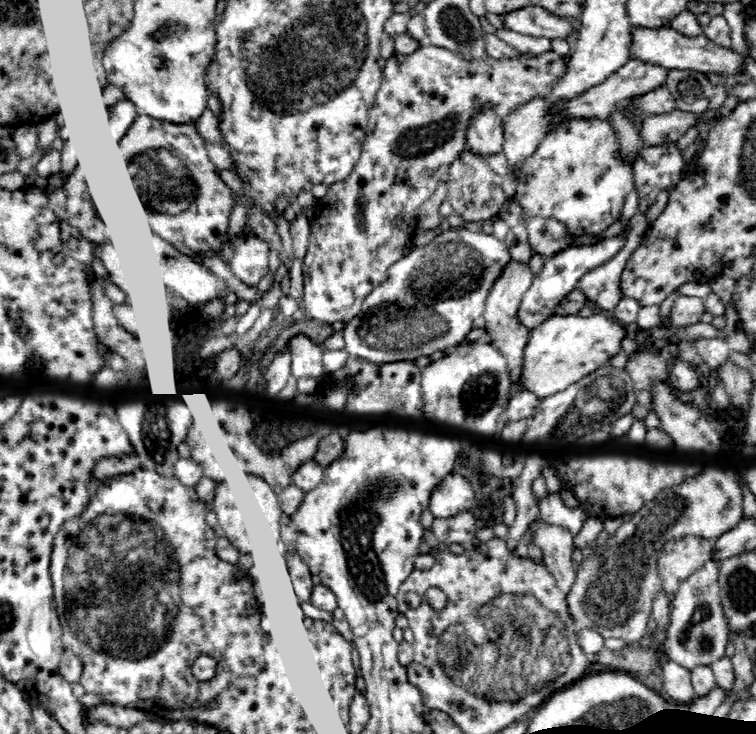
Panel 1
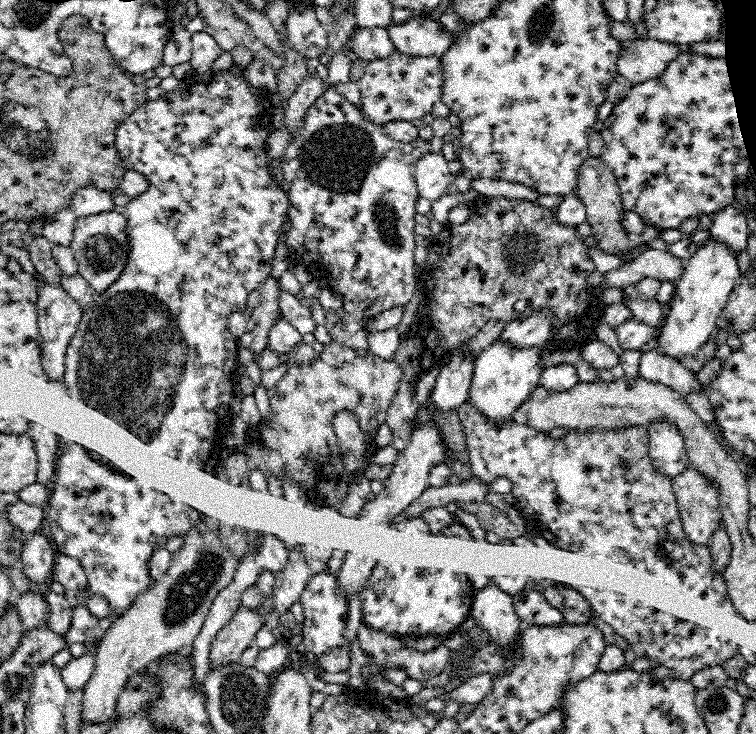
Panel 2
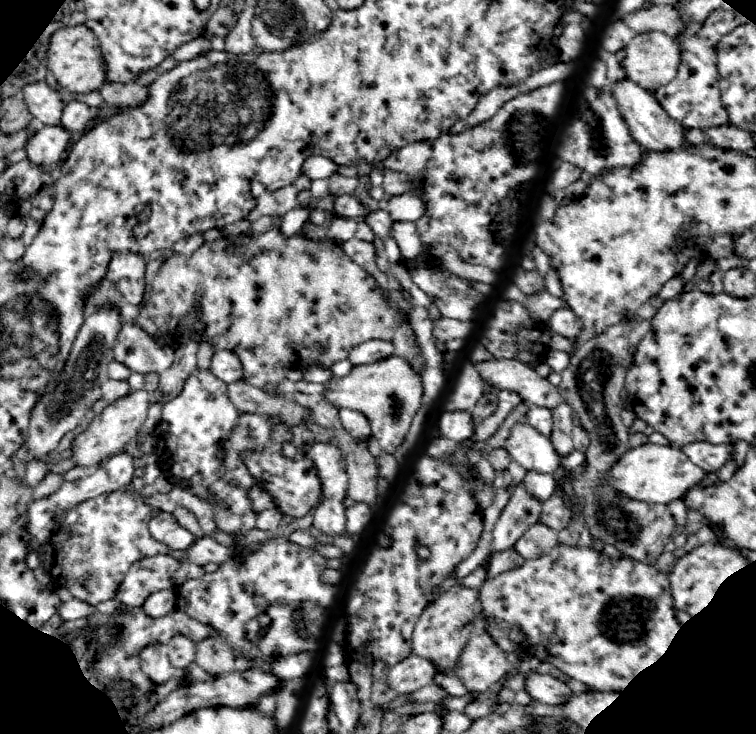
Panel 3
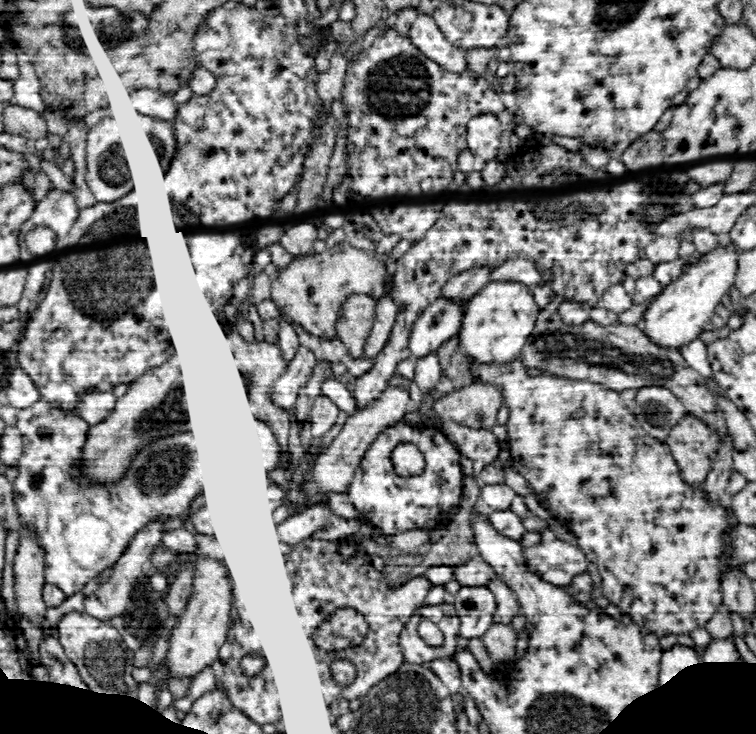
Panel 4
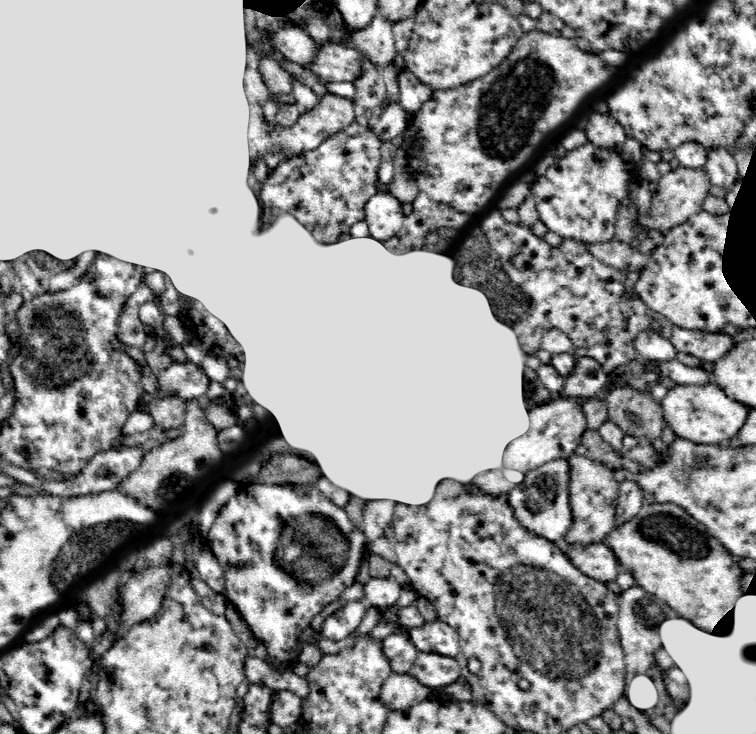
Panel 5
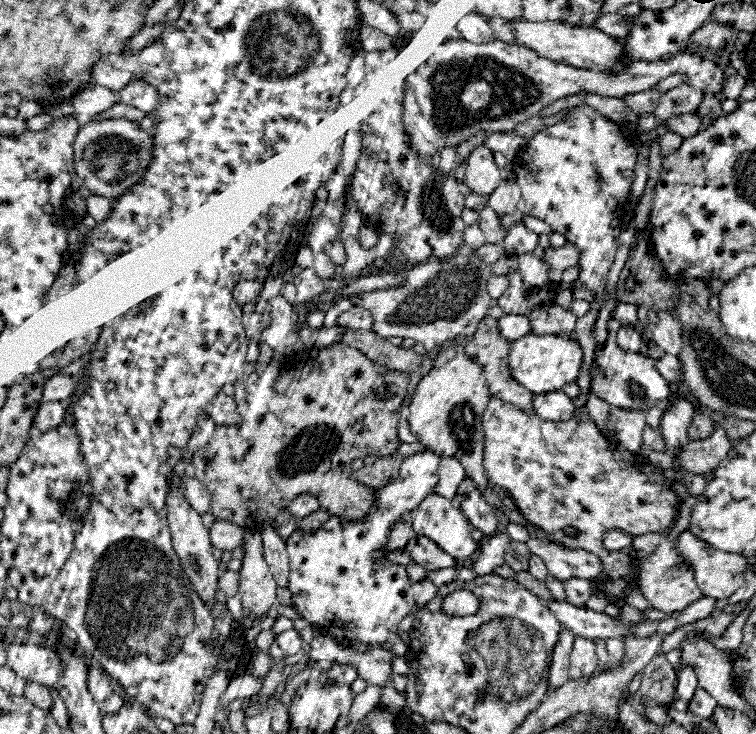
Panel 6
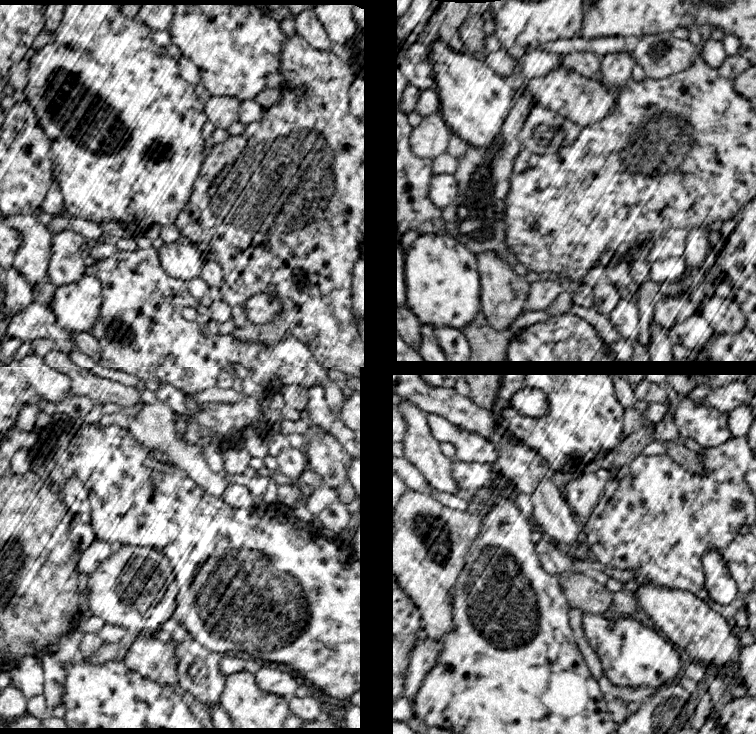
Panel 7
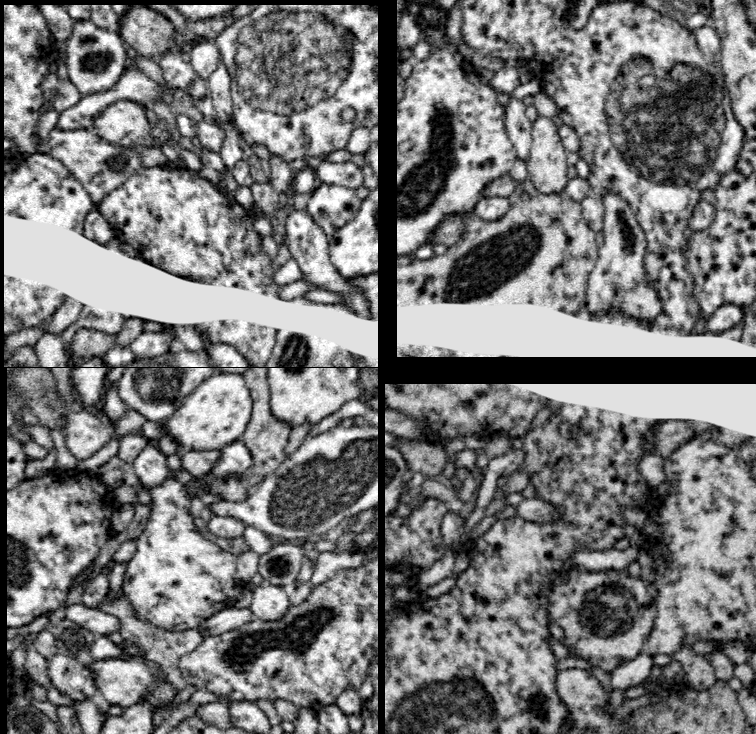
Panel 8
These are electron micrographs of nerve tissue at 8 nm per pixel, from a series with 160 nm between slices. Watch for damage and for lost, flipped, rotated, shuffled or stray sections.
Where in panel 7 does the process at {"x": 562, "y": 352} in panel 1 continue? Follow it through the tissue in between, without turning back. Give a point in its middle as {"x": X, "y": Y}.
{"x": 444, "y": 289}

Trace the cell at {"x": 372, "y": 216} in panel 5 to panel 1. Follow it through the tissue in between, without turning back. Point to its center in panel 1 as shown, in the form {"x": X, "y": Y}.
{"x": 485, "y": 133}

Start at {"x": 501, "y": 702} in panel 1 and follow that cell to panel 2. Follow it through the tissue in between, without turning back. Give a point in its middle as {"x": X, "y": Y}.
{"x": 551, "y": 660}

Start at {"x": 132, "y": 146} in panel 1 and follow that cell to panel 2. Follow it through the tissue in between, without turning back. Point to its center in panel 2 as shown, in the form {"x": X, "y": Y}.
{"x": 102, "y": 242}

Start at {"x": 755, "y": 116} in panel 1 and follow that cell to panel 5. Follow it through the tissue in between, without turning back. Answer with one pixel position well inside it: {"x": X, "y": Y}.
{"x": 577, "y": 199}

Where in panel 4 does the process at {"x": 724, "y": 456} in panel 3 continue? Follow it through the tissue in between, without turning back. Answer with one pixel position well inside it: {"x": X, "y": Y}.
{"x": 749, "y": 231}

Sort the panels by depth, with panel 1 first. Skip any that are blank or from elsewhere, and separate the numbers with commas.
1, 8, 6, 3, 2, 4, 7, 5

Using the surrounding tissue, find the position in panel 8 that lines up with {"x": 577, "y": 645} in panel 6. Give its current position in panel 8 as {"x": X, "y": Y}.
{"x": 213, "y": 77}

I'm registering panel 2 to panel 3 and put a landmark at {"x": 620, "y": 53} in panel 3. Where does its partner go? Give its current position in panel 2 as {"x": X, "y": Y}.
{"x": 391, "y": 9}

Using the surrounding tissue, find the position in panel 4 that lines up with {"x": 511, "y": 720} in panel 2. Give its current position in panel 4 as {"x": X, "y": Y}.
{"x": 483, "y": 617}

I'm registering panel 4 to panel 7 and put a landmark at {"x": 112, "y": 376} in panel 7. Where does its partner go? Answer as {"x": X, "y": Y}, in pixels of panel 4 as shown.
{"x": 349, "y": 87}

